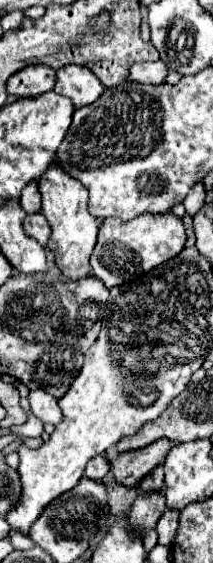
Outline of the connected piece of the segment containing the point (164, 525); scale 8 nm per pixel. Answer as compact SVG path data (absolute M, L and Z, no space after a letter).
M167 509L157 523L157 533L159 533L159 543L161 545L171 545L171 539L175 539L177 525L179 525L179 511Z

